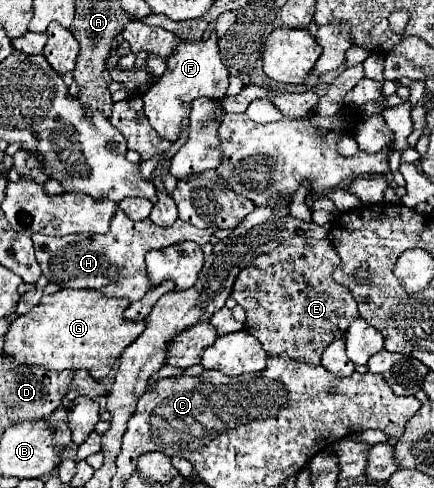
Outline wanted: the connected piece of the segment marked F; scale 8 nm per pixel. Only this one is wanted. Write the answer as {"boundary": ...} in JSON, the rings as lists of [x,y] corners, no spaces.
{"boundary":[[[210,35],[206,41],[190,41],[178,45],[172,57],[168,57],[166,73],[142,95],[144,101],[144,115],[150,121],[152,129],[168,141],[178,141],[180,131],[188,125],[190,103],[196,97],[212,97],[222,99],[228,89],[228,69],[222,63],[218,51],[218,39]]]}

